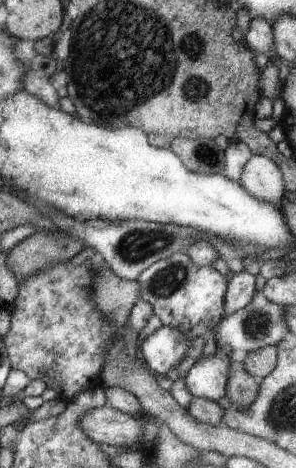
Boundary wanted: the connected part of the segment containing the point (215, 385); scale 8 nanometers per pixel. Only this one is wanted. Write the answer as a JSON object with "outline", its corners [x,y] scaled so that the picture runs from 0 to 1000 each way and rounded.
{"outline":[[[730,744],[713,759],[666,767],[618,814],[645,846],[733,859],[767,838],[777,759]]]}

